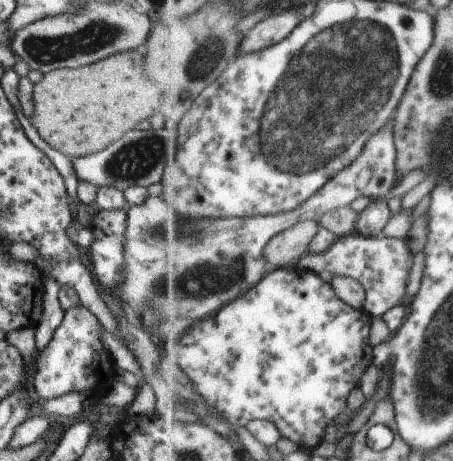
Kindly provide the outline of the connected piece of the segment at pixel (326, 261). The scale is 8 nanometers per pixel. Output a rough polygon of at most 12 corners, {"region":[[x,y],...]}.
{"region":[[406,239],[334,240],[297,269],[360,281],[364,311],[403,303],[414,256]]}

